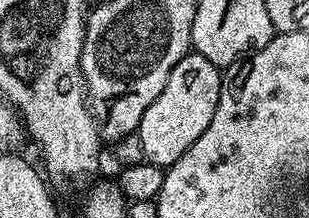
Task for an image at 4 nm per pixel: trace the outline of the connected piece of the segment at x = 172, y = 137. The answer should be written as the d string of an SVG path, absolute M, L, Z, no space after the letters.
M190 52L167 76L167 84L163 84L163 92L155 96L155 104L143 112L143 120L137 126L139 140L143 140L143 152L146 162L154 162L156 166L168 168L207 132L207 124L215 116L215 108L219 104L222 71L211 60L202 54Z

